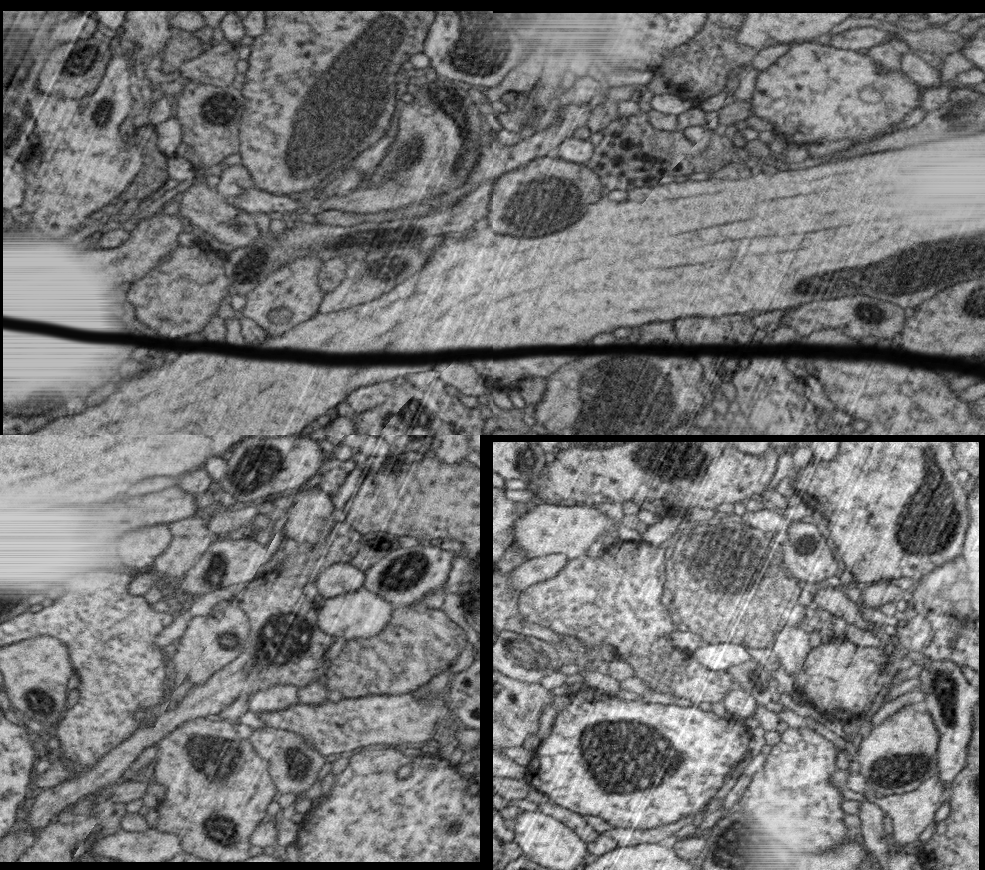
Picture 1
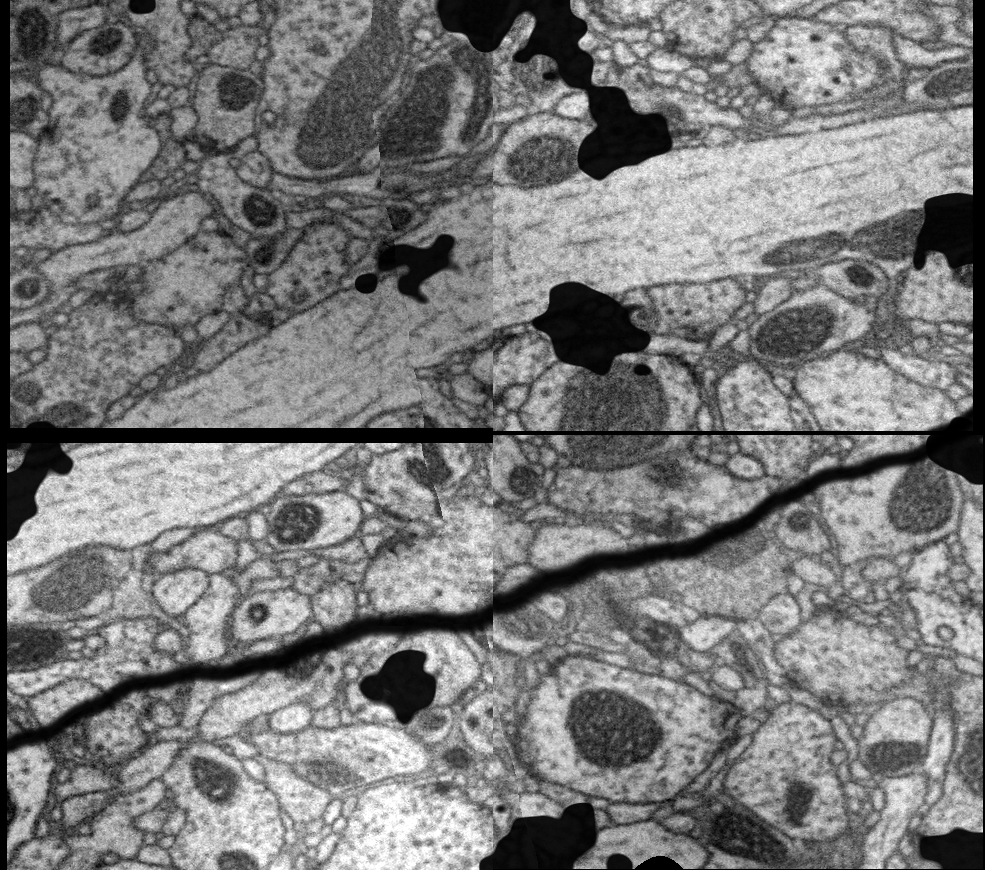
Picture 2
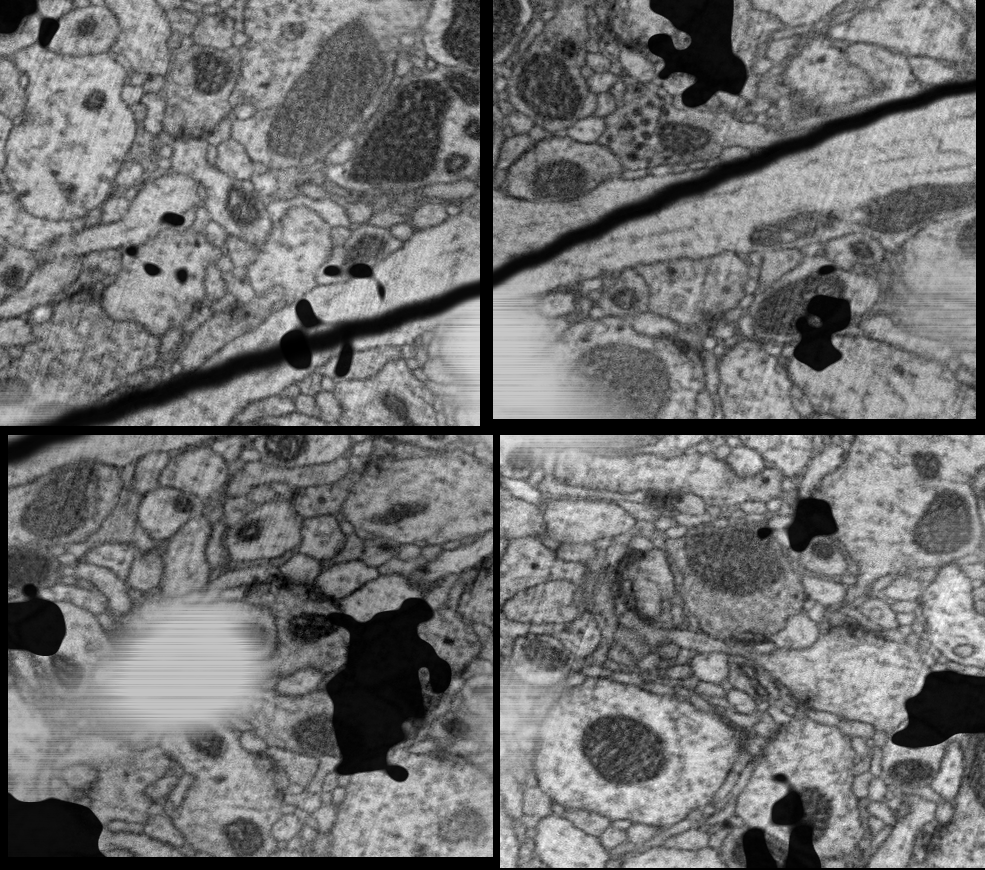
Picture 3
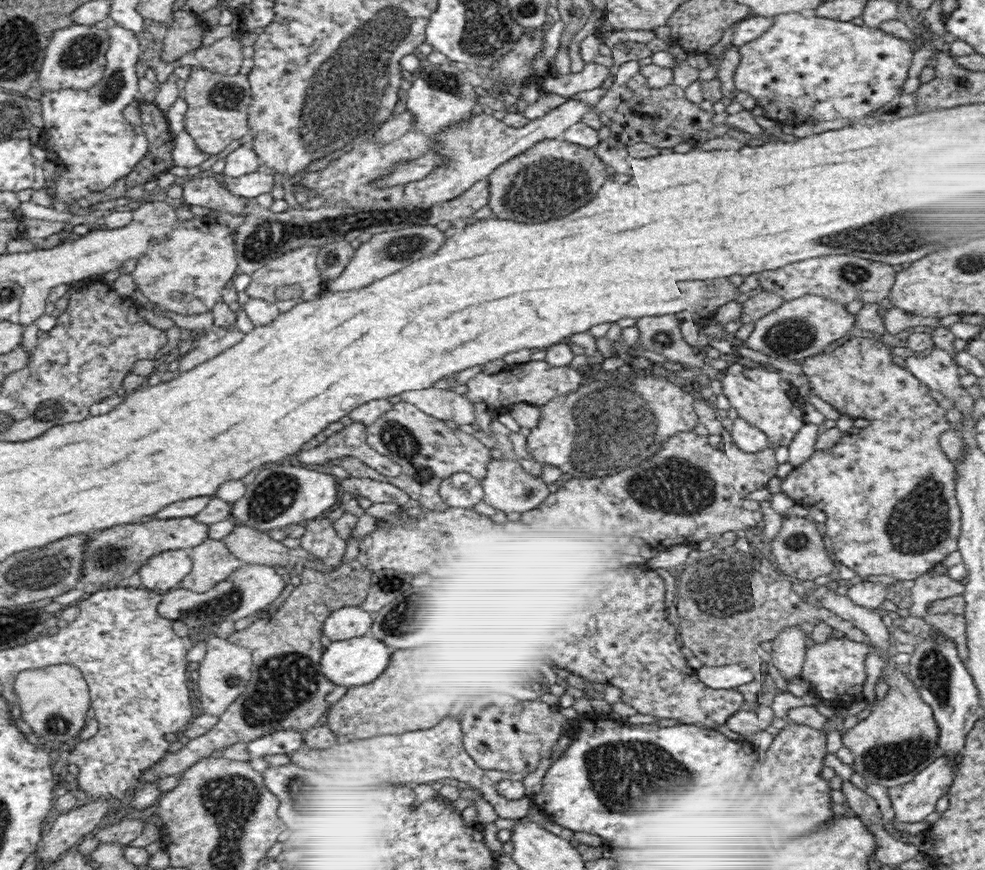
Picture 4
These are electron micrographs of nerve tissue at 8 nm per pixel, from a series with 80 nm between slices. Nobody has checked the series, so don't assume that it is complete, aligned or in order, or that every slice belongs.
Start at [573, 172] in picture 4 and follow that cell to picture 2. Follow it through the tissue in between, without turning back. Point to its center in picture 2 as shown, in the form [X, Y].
[543, 148]

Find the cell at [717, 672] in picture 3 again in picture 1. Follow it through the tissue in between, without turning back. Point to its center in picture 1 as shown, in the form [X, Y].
[719, 657]

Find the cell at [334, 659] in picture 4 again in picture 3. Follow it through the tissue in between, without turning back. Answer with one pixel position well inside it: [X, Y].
[389, 596]

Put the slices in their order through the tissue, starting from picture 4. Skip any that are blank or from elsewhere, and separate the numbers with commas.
4, 1, 2, 3

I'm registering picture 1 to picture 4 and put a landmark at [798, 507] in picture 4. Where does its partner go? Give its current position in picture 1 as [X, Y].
[802, 507]

